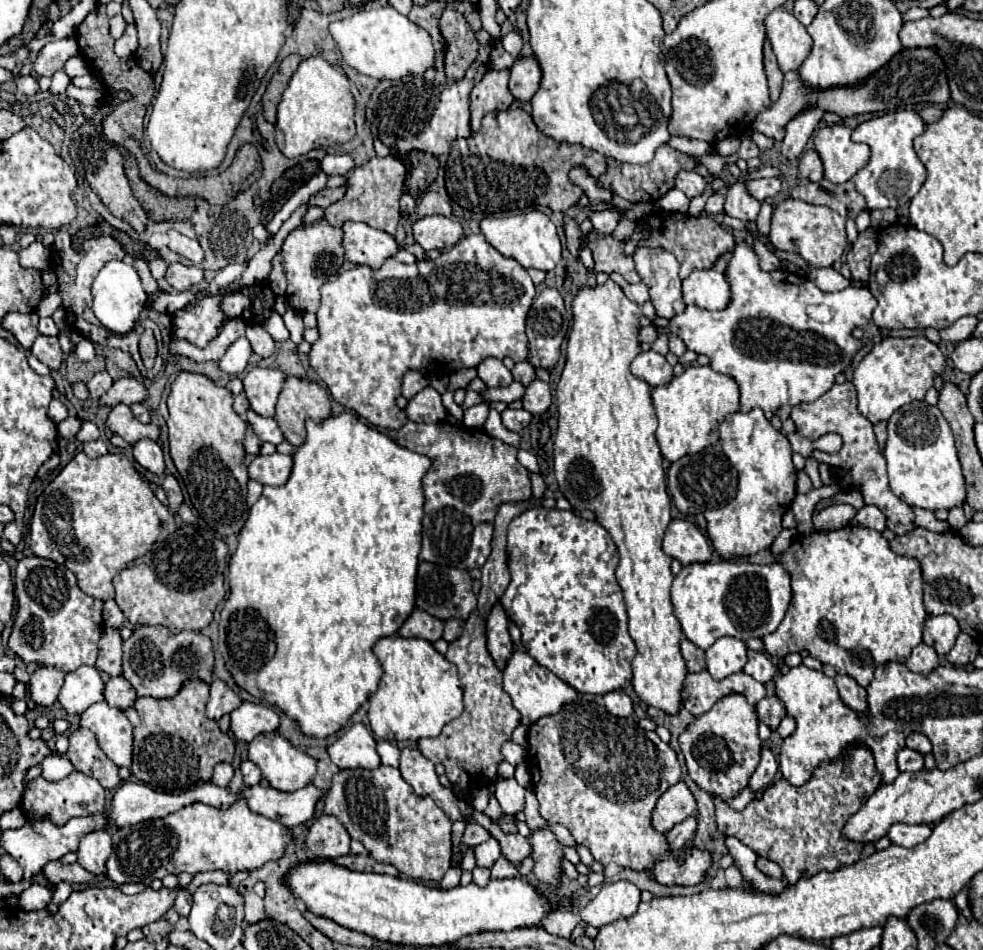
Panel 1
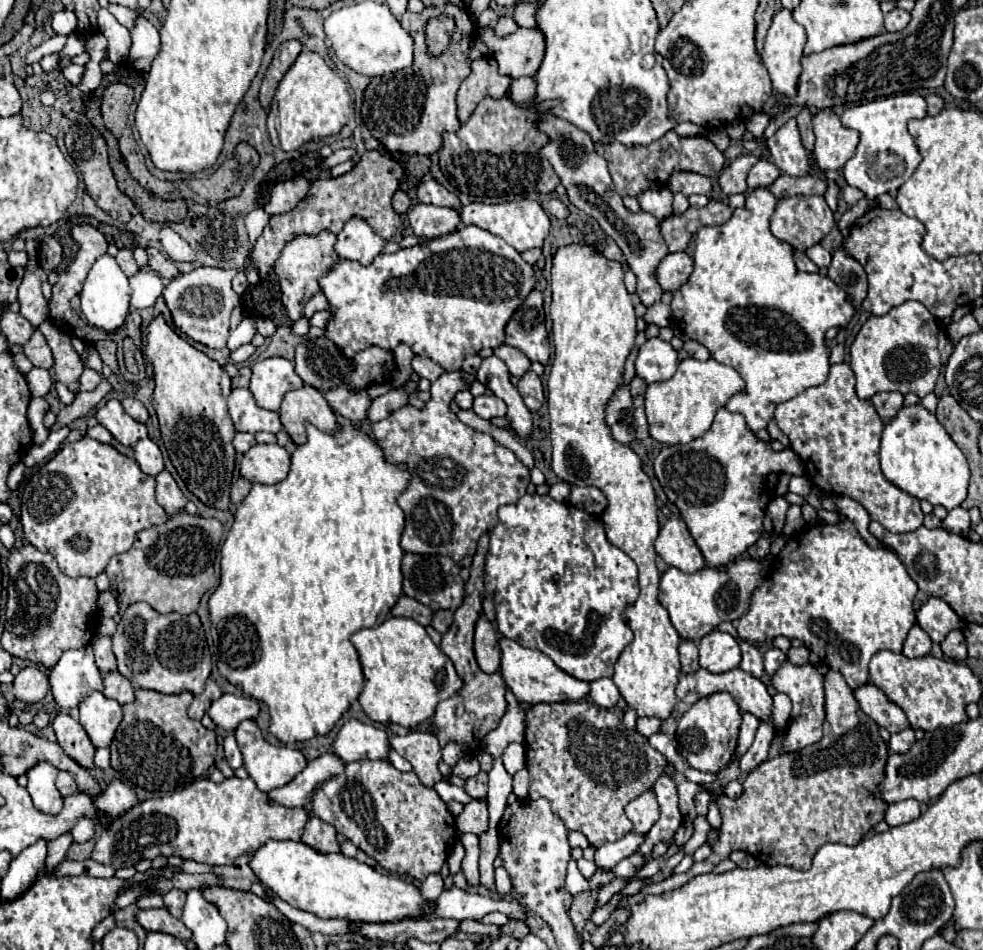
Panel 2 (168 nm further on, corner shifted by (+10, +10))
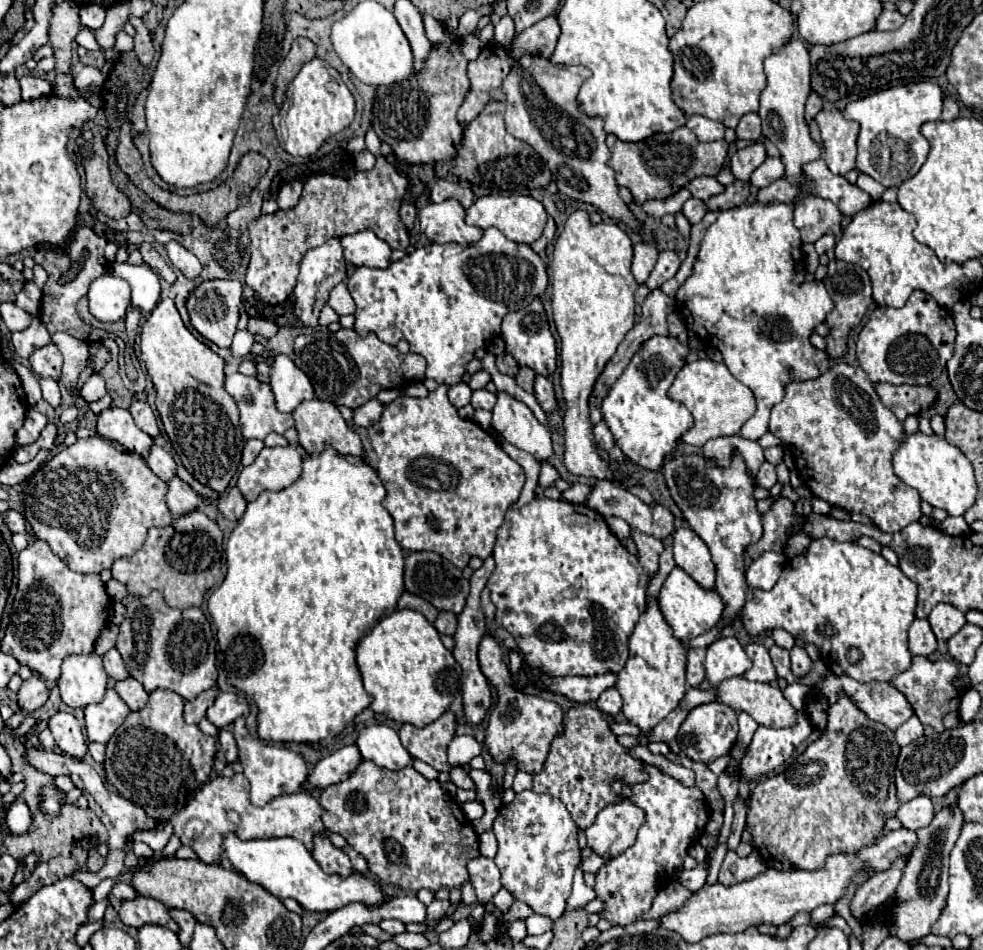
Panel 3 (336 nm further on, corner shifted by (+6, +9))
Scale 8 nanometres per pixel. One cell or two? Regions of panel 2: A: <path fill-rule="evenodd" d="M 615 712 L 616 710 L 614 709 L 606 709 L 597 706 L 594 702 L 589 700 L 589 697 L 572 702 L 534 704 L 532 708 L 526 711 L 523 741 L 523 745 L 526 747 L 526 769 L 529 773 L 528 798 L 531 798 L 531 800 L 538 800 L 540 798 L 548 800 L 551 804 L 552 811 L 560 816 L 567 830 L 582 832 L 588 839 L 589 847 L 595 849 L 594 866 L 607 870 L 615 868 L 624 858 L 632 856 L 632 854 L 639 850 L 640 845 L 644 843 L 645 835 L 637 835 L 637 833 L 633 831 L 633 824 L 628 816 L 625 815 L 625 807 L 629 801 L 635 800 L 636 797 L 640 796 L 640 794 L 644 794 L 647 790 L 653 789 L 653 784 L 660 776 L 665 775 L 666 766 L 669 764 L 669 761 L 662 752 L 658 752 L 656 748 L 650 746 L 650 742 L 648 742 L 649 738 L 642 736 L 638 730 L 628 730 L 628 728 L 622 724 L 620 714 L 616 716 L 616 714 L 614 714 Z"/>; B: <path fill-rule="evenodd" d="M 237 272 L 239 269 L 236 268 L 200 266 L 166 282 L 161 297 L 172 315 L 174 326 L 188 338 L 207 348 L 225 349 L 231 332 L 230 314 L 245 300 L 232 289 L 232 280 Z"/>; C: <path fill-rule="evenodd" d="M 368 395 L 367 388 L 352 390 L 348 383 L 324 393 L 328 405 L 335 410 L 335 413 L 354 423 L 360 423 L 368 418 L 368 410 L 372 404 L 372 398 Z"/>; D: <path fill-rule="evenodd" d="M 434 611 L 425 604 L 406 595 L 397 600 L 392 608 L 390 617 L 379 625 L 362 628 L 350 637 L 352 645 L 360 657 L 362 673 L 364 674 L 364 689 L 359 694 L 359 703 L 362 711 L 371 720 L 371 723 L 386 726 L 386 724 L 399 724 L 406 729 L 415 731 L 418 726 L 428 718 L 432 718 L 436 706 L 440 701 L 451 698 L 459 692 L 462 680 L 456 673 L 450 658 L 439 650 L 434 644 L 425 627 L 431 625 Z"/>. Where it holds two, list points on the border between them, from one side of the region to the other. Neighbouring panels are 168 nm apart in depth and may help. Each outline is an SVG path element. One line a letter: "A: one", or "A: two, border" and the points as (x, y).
A: two, border (633, 831), (618, 839), (608, 841), (595, 849)
B: one
C: one
D: two, border (390, 616), (411, 617), (425, 626)

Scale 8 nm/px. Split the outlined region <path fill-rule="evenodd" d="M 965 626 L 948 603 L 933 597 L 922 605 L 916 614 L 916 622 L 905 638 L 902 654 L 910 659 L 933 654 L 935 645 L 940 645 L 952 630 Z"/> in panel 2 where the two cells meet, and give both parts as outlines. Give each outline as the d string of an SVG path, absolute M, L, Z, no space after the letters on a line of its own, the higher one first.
M933 597L917 610L915 625L924 629L932 643L940 645L949 632L961 629L965 623L945 600Z
M914 625L905 638L902 654L910 659L920 658L933 654L930 647L934 648L934 646L935 644L932 643L930 636L924 632L924 629Z

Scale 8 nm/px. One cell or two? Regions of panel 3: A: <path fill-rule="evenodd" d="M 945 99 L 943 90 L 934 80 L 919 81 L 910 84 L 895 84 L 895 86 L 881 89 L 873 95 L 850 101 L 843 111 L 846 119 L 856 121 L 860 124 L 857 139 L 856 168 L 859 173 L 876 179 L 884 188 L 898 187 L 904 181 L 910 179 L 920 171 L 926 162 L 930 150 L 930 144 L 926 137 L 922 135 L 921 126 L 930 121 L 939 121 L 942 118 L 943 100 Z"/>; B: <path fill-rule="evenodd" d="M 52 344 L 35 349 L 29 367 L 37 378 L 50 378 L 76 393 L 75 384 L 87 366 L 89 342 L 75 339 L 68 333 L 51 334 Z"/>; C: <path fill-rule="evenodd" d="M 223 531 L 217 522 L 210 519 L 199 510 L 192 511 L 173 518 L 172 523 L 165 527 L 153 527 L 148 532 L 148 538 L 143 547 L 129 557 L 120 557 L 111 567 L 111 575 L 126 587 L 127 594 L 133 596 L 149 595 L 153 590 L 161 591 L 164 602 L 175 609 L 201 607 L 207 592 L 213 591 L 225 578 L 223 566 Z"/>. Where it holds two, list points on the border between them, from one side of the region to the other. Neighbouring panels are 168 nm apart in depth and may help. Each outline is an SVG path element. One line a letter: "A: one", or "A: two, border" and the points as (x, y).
A: one
B: two, border (53, 342), (62, 355), (59, 381)
C: one

